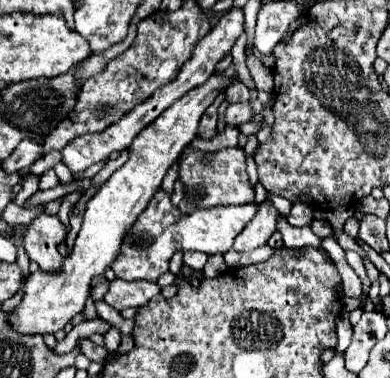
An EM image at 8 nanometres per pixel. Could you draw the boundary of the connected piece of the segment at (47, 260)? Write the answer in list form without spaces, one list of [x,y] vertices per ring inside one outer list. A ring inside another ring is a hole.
[[[40,214],[28,224],[24,236],[24,248],[30,260],[38,262],[40,270],[52,272],[62,266],[58,244],[66,240],[70,228],[58,218],[58,214]]]

